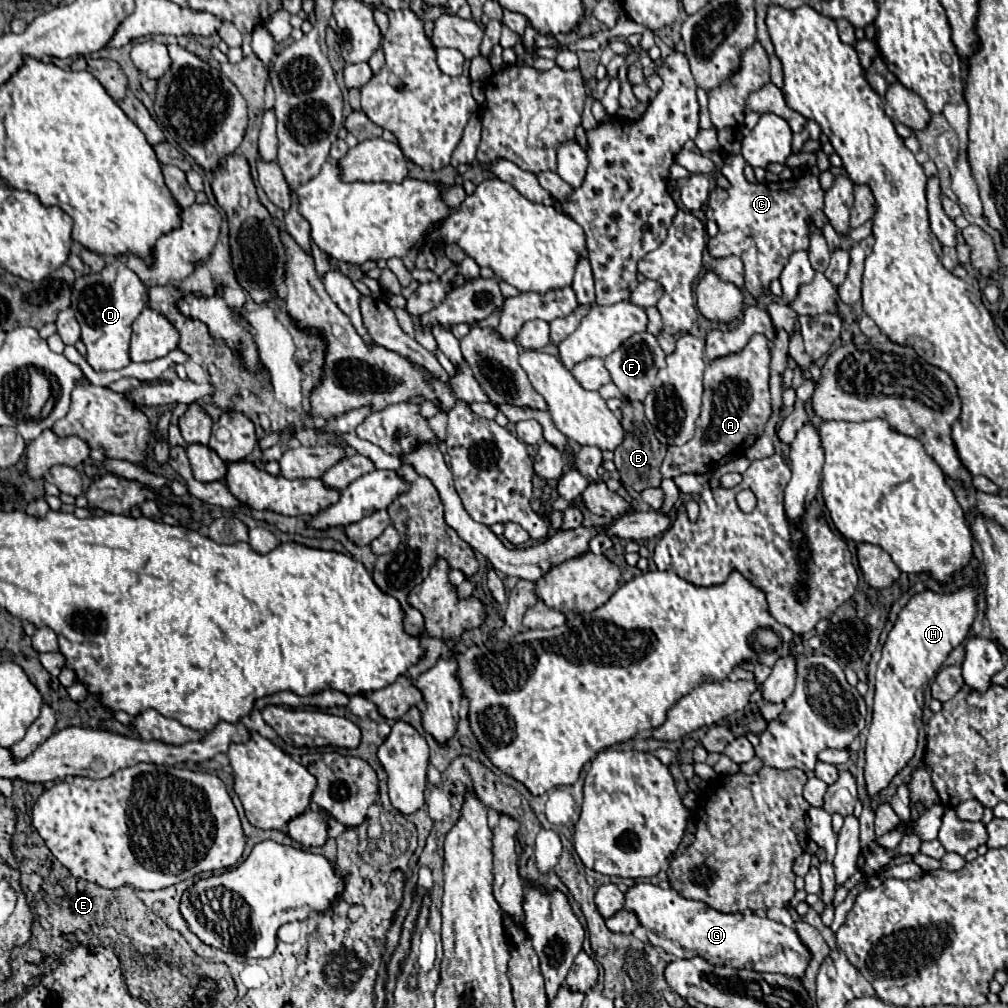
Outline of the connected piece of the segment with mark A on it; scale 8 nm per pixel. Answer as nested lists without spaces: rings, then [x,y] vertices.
[[[753,336],[747,348],[711,362],[703,376],[703,408],[697,420],[695,438],[685,446],[669,446],[661,464],[663,478],[677,478],[681,474],[705,474],[721,468],[733,458],[739,458],[763,432],[771,416],[769,398],[769,360],[771,350],[765,336]]]

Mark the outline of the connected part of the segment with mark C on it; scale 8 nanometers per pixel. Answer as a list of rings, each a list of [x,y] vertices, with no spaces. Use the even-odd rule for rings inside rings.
[[[733,154],[725,158],[723,176],[731,182],[729,190],[715,188],[709,196],[705,214],[709,220],[715,220],[719,226],[717,236],[709,238],[709,252],[713,258],[721,256],[741,256],[745,264],[745,288],[757,298],[763,288],[769,288],[769,282],[773,278],[779,278],[783,266],[787,264],[789,256],[795,250],[807,250],[809,248],[809,224],[815,224],[817,228],[823,228],[827,222],[827,216],[823,214],[823,190],[819,186],[819,180],[815,176],[801,176],[797,180],[787,182],[775,182],[775,184],[749,184],[744,176],[746,162],[741,154]]]

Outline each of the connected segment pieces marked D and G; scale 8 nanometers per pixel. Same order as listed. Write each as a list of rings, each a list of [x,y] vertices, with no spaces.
[[[111,258],[103,272],[79,276],[73,286],[71,308],[81,326],[81,340],[87,346],[85,360],[95,372],[121,370],[131,364],[129,360],[129,338],[131,324],[147,306],[147,288],[119,258]]]
[[[639,882],[625,892],[623,910],[631,910],[639,918],[639,924],[645,928],[647,938],[653,946],[663,948],[667,954],[673,954],[677,958],[701,956],[715,966],[735,966],[735,968],[747,968],[747,970],[755,970],[755,972],[777,972],[777,974],[785,974],[791,978],[801,978],[805,972],[805,966],[811,958],[809,950],[801,944],[801,940],[793,928],[787,928],[779,922],[773,922],[767,916],[757,916],[753,912],[723,914],[723,912],[713,910],[705,902],[687,900],[687,898],[679,896],[673,888],[663,890],[655,884]]]

